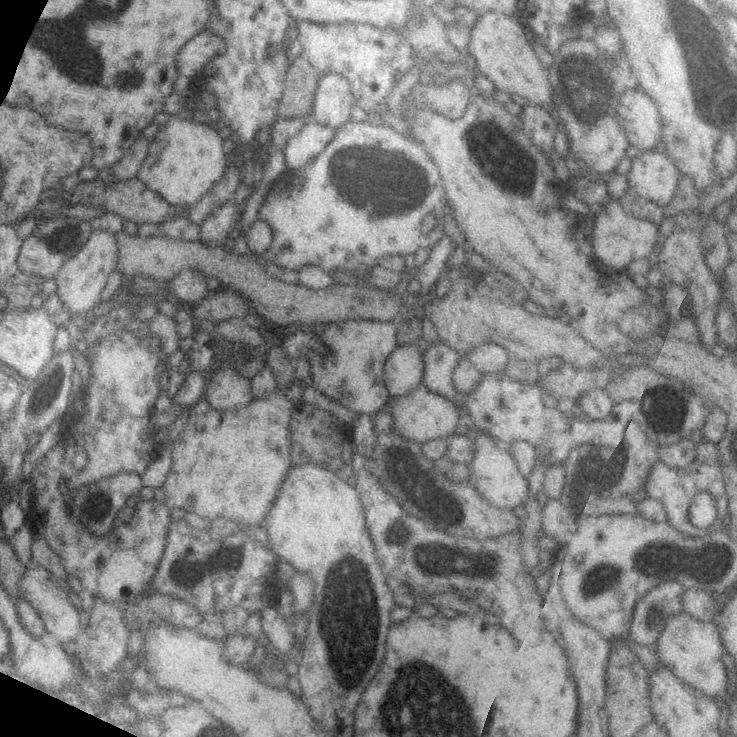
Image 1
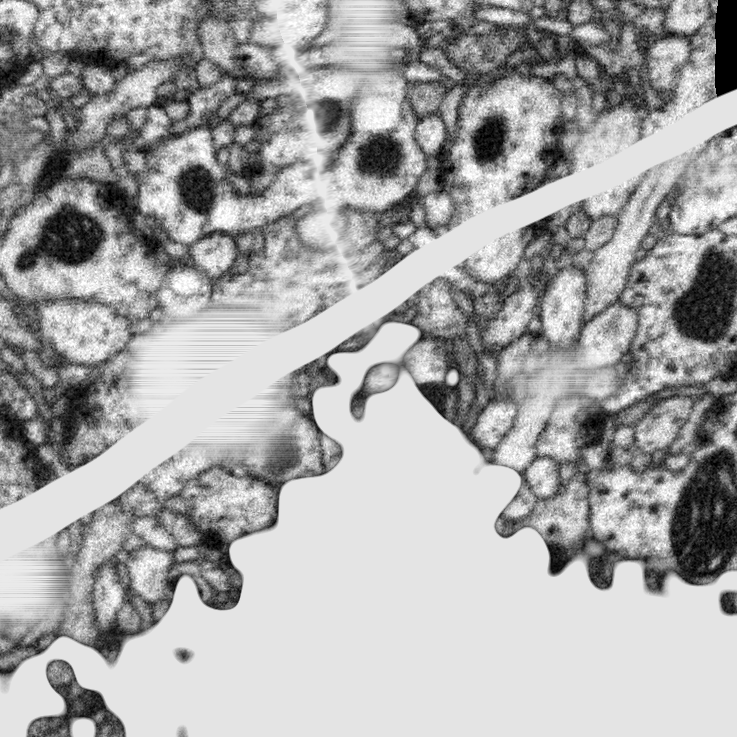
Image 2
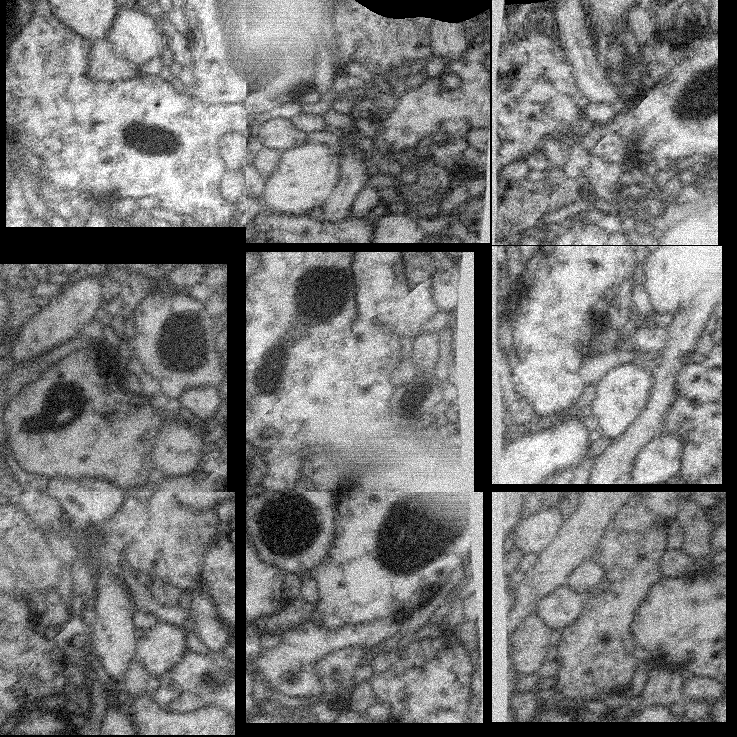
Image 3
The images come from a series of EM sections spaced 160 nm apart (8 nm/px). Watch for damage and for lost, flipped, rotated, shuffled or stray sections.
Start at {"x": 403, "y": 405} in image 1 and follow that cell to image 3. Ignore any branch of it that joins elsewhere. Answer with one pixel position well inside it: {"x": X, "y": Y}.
{"x": 178, "y": 451}

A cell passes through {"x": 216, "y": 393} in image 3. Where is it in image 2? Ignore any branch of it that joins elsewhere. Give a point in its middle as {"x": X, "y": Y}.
{"x": 215, "y": 255}

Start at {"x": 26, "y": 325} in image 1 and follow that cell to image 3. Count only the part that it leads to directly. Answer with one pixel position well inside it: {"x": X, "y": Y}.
{"x": 78, "y": 2}

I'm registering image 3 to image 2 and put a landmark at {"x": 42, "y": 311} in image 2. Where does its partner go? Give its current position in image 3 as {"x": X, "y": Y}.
{"x": 42, "y": 470}

